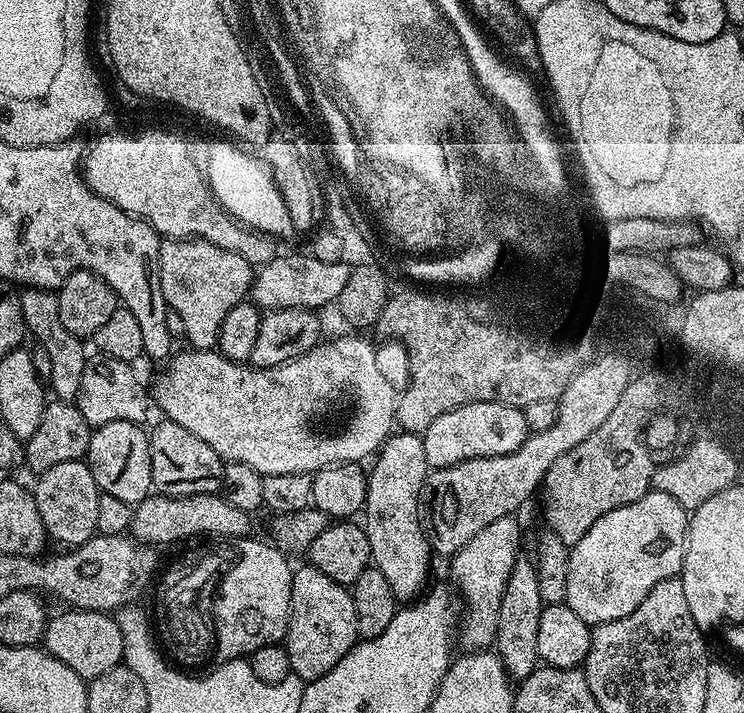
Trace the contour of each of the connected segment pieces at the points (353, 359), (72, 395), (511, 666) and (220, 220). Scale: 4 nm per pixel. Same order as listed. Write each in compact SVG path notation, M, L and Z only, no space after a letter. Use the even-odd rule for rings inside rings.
M360 334L348 335L352 336L325 339L306 354L273 368L245 366L239 360L227 360L216 350L177 351L167 365L168 373L157 382L156 388L154 384L155 403L156 400L160 403L167 419L186 426L190 434L198 434L225 461L246 462L246 466L254 466L263 477L299 472L315 474L335 464L360 464L364 459L375 457L393 435L398 388L380 369L380 360L371 342L363 340ZM347 396L348 425L341 432L319 432L312 428L319 416L326 415Z
M25 287L20 292L20 305L25 329L31 335L33 332L40 339L37 340L39 347L44 348L46 354L50 354L50 378L46 384L51 395L57 400L75 401L78 390L82 386L82 370L86 363L85 341L81 337L70 334L70 330L66 330L66 326L62 326L55 291L46 288Z
M531 555L517 556L502 594L502 606L498 606L498 626L494 651L513 681L525 680L535 668L541 667L538 654L538 622L544 609L542 590L538 590L538 574Z
M148 128L145 132L104 132L97 140L87 141L82 161L84 183L94 194L147 222L161 237L170 240L205 240L222 250L234 250L234 254L242 254L242 258L246 258L246 262L253 266L269 264L278 254L277 241L269 235L241 226L225 211L208 187L201 165L197 164L192 153L188 140L186 142L182 137L163 132L160 128Z

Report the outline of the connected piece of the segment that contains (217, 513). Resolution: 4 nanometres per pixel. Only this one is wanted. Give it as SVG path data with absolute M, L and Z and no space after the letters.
M194 494L193 496L149 495L148 499L135 505L132 514L131 535L142 544L175 546L181 540L189 540L191 536L211 536L213 538L244 538L252 528L253 517L249 513L238 510L238 506L230 506L223 495Z

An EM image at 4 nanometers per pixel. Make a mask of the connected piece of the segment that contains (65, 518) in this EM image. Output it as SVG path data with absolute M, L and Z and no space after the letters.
M84 460L50 466L50 470L39 473L37 480L40 481L34 484L34 495L38 502L38 514L42 514L44 529L53 541L57 540L60 546L79 546L97 535L98 498L102 493Z

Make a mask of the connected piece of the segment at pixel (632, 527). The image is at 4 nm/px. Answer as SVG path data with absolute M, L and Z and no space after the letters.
M649 490L645 496L638 498L638 502L630 502L626 506L618 506L618 510L610 510L610 514L602 514L602 518L598 518L598 522L594 522L594 526L590 526L590 530L586 530L586 534L582 534L580 541L571 545L568 553L564 603L570 610L574 610L574 614L578 614L578 618L582 618L582 622L586 622L589 626L614 622L618 618L626 618L626 614L634 614L634 610L638 610L642 598L646 598L646 594L650 594L650 590L654 590L654 586L658 586L658 582L679 577L680 569L684 567L684 545L688 539L689 519L690 516L686 509L678 506L678 502L674 502L674 498L670 498L670 494L662 494L655 490Z

